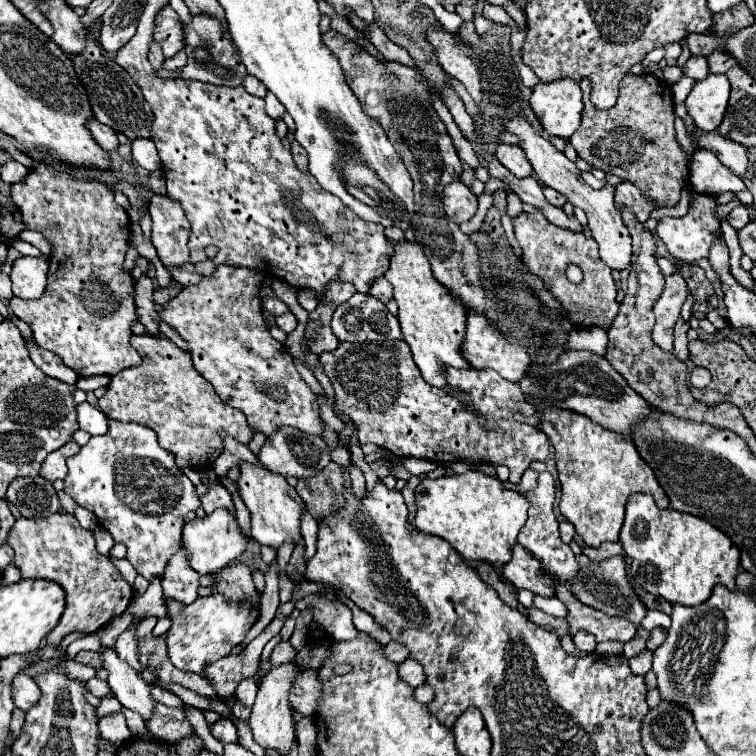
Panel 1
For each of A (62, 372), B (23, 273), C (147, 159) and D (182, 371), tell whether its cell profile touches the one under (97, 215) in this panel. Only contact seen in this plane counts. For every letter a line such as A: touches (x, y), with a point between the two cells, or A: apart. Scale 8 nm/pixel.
A: touches (58, 357)
B: touches (43, 289)
C: apart
D: touches (137, 352)

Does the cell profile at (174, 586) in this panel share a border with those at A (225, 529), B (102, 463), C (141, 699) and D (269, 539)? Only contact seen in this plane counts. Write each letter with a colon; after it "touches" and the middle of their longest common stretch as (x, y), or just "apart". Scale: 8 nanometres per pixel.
A: touches (189, 564)
B: touches (168, 562)
C: apart
D: apart

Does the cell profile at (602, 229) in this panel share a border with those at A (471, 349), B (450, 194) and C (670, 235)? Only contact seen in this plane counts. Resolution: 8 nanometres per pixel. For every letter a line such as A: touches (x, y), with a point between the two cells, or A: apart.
A: apart
B: apart
C: apart

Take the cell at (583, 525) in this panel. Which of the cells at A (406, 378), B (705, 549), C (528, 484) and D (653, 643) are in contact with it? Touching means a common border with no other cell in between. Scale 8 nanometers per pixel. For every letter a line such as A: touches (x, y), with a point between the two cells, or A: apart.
A: touches (547, 438)
B: touches (625, 508)
C: apart
D: apart

